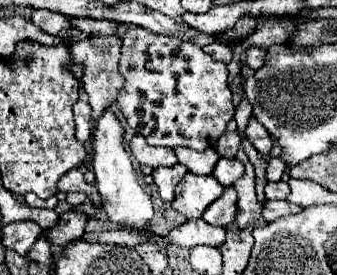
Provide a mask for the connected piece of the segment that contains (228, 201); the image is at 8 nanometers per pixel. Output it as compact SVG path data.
M226 187L218 203L212 203L202 215L202 219L214 227L228 227L238 215L238 197L234 187Z

